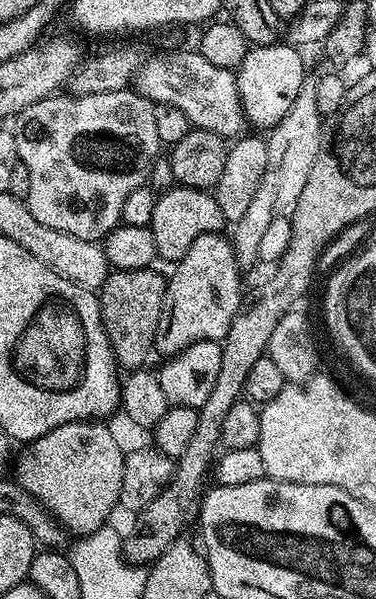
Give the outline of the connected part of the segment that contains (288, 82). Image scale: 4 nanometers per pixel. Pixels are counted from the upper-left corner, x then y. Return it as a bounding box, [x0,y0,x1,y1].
[235,41,305,129]

